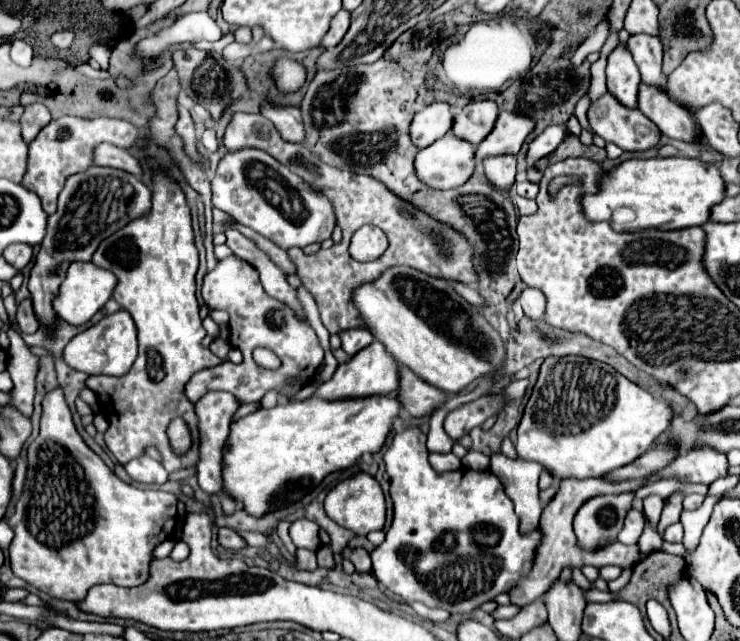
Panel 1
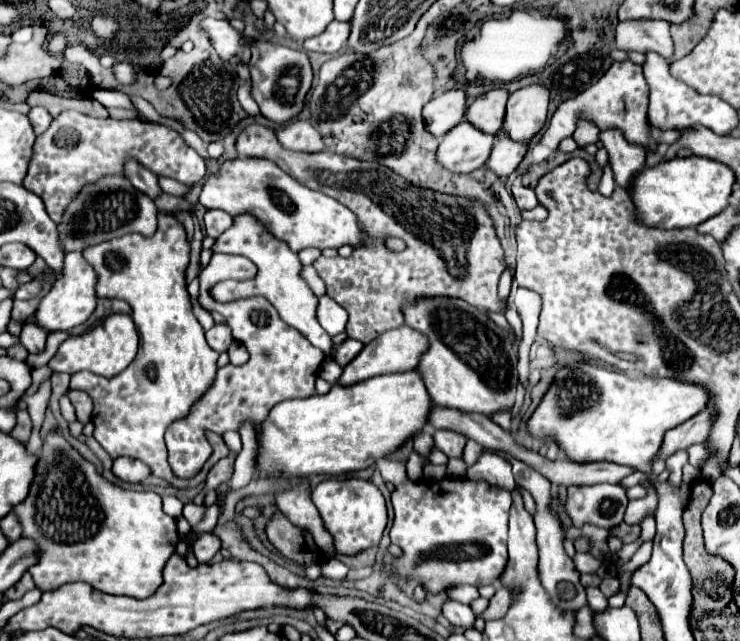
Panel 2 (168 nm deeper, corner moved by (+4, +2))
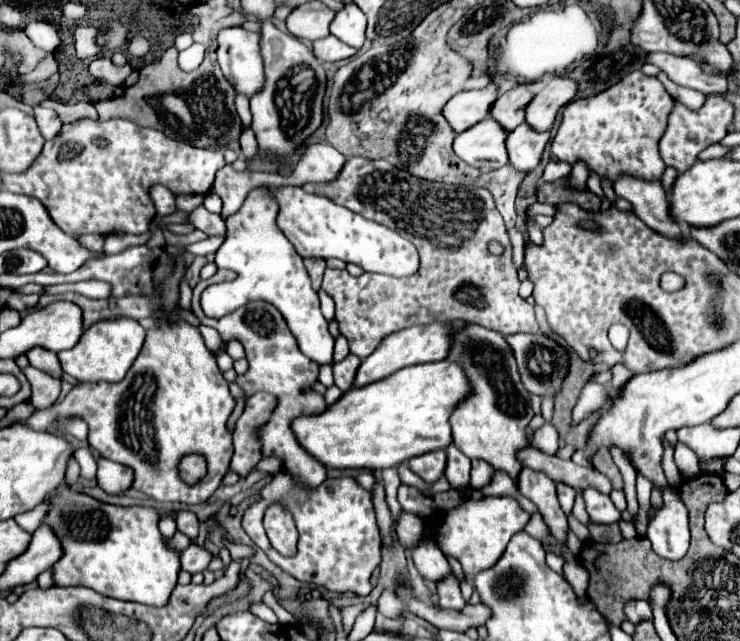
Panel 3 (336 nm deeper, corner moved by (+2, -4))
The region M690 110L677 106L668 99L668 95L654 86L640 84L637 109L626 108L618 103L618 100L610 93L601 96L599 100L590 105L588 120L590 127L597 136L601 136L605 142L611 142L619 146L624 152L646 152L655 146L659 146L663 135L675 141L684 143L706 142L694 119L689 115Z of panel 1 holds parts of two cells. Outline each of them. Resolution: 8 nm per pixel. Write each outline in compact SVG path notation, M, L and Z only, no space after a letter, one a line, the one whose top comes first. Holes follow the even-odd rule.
M644 83L640 84L637 109L644 114L649 120L652 120L660 129L660 133L675 141L684 143L703 143L706 142L705 135L702 133L694 119L689 115L690 110L677 106L676 103L668 99L668 95L654 86Z
M610 93L601 96L590 105L588 120L597 136L601 136L605 142L619 146L624 152L646 152L655 146L658 147L663 136L656 124L644 116L640 110L624 107Z

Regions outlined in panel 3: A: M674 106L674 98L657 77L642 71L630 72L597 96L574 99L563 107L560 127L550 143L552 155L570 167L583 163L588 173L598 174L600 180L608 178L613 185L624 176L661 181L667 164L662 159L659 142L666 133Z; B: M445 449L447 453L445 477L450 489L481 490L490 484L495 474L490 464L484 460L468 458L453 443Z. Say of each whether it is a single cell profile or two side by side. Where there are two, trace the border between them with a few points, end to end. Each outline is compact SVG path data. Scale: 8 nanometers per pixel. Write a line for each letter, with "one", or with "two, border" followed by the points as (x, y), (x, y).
A: one
B: two, border (471, 459), (470, 473), (468, 487)

